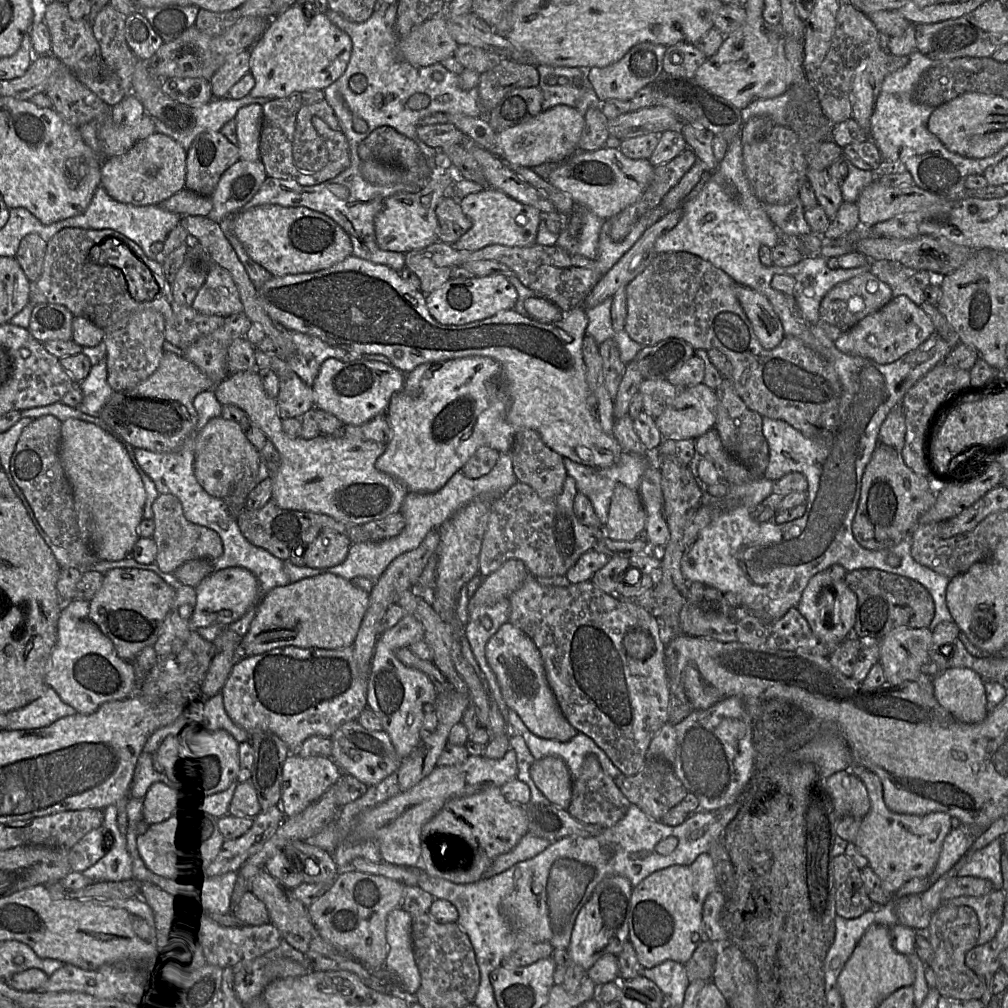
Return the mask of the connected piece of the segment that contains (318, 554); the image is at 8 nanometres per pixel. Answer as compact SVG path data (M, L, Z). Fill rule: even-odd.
M322 529L305 549L305 566L322 569L341 564L350 547L351 542L346 536L330 529Z

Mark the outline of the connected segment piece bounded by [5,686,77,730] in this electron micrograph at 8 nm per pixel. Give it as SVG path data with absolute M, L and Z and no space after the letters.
M49 686L43 695L26 706L6 713L6 730L29 730L51 725L60 718L77 711L64 703L57 692Z

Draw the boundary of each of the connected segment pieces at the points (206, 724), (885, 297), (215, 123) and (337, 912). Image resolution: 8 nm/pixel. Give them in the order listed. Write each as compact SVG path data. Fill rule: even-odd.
M219 693L209 700L200 700L193 707L184 709L172 723L155 731L147 739L141 753L155 752L169 736L196 731L224 732L238 743L250 742L250 735L227 715Z
M869 271L865 272L835 285L827 292L819 308L819 325L831 340L836 341L864 317L888 304L892 298L892 290L886 283Z
M249 95L239 100L230 97L221 99L213 98L206 104L192 108L194 124L191 128L185 130L174 130L157 118L153 118L153 122L158 133L171 137L187 151L198 134L220 131L225 123L235 119L240 108L251 103L264 105L268 101L270 101L268 98L254 98Z
M360 871L339 874L329 890L308 906L313 924L328 942L343 949L369 970L381 970L388 955L388 914L402 908L404 884Z

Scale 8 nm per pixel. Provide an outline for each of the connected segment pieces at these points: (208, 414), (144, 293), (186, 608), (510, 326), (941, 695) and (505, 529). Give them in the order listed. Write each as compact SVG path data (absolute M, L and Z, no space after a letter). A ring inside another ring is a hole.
M214 391L199 392L193 406L197 412L197 423L182 445L172 452L152 452L142 448L134 448L134 456L142 470L153 480L160 494L170 493L181 503L184 517L194 523L215 530L221 538L223 552L214 561L214 570L230 567L242 567L251 571L258 580L260 598L272 589L285 586L290 580L284 571L284 561L272 555L264 548L251 544L241 533L236 519L228 513L228 507L223 499L208 494L194 475L194 450L197 433L208 420L220 416L222 405L218 402Z
M105 239L93 246L88 258L97 265L111 265L124 275L131 297L139 302L151 299L158 292L158 286L150 270L124 244L113 239Z
M160 572L159 576L176 590L175 599L163 621L159 637L152 646L157 656L164 656L178 653L193 632L189 619L196 604L196 592L194 587L183 586L180 581L176 581L171 573Z
M354 255L320 271L271 277L257 288L257 295L266 313L286 329L316 336L350 354L384 355L392 366L405 374L425 363L471 356L492 358L500 364L504 374L509 397L507 420L515 432L534 430L562 457L593 468L610 467L623 453L616 438L604 433L594 416L594 400L586 381L582 356L588 324L586 309L582 306L565 312L561 320L552 323L539 323L509 309L465 325L442 325L429 313L426 295L402 279L397 271Z
M947 669L933 685L939 704L956 720L975 724L987 717L985 681L973 670Z
M568 475L563 489L554 499L542 499L537 492L522 482L516 482L499 499L493 502L488 526L483 538L479 557L479 574L487 577L504 563L511 559L518 559L525 563L530 574L535 577L564 576L567 571L587 551L594 550L596 544L606 533L604 528L583 525L574 512L574 498L578 493L576 482Z

